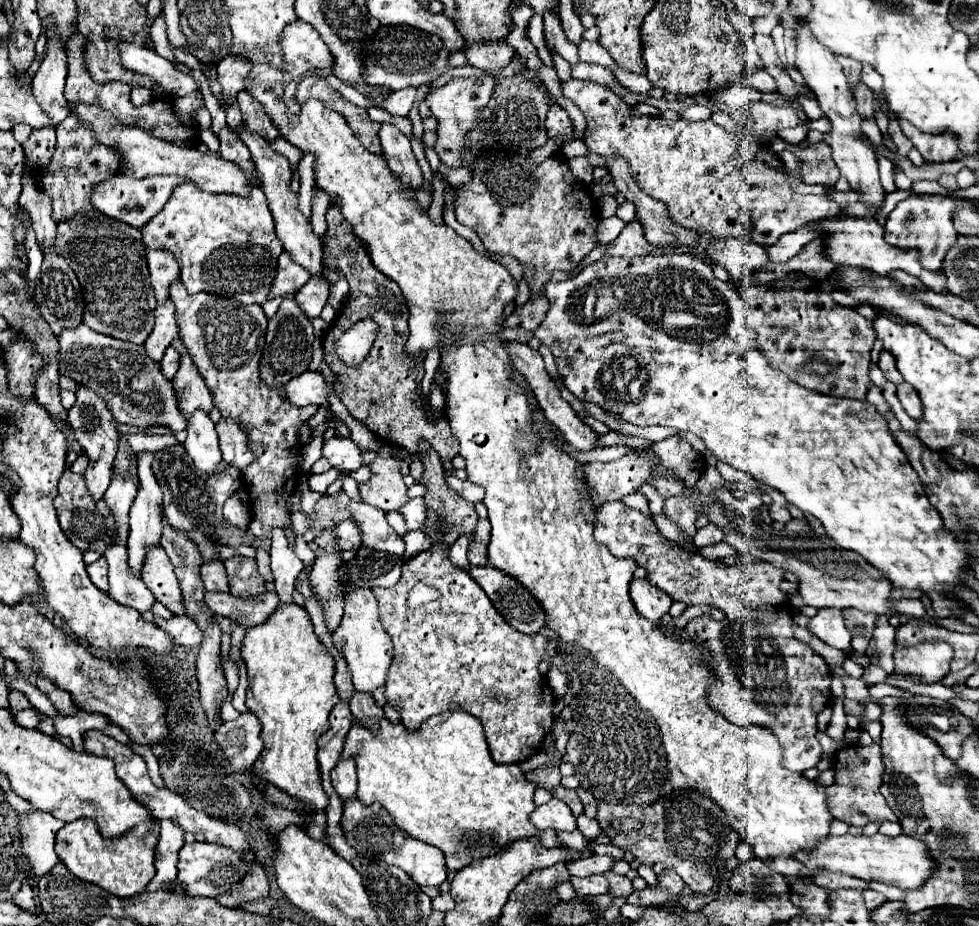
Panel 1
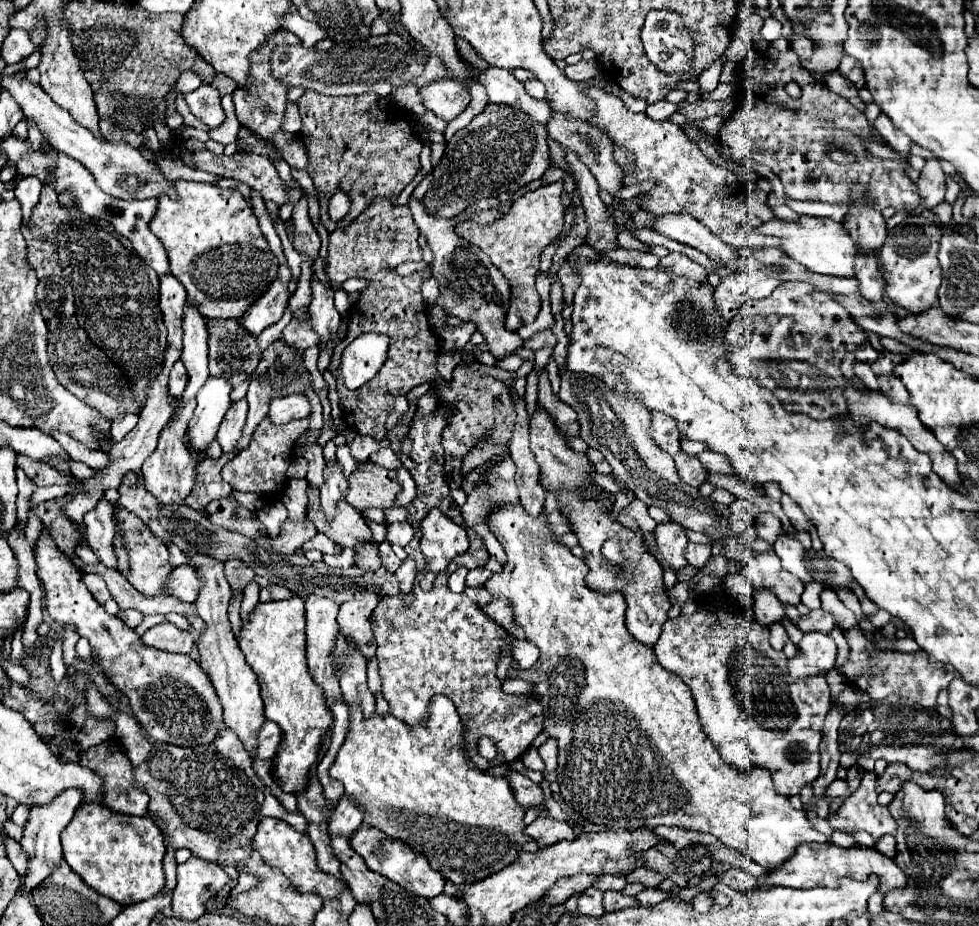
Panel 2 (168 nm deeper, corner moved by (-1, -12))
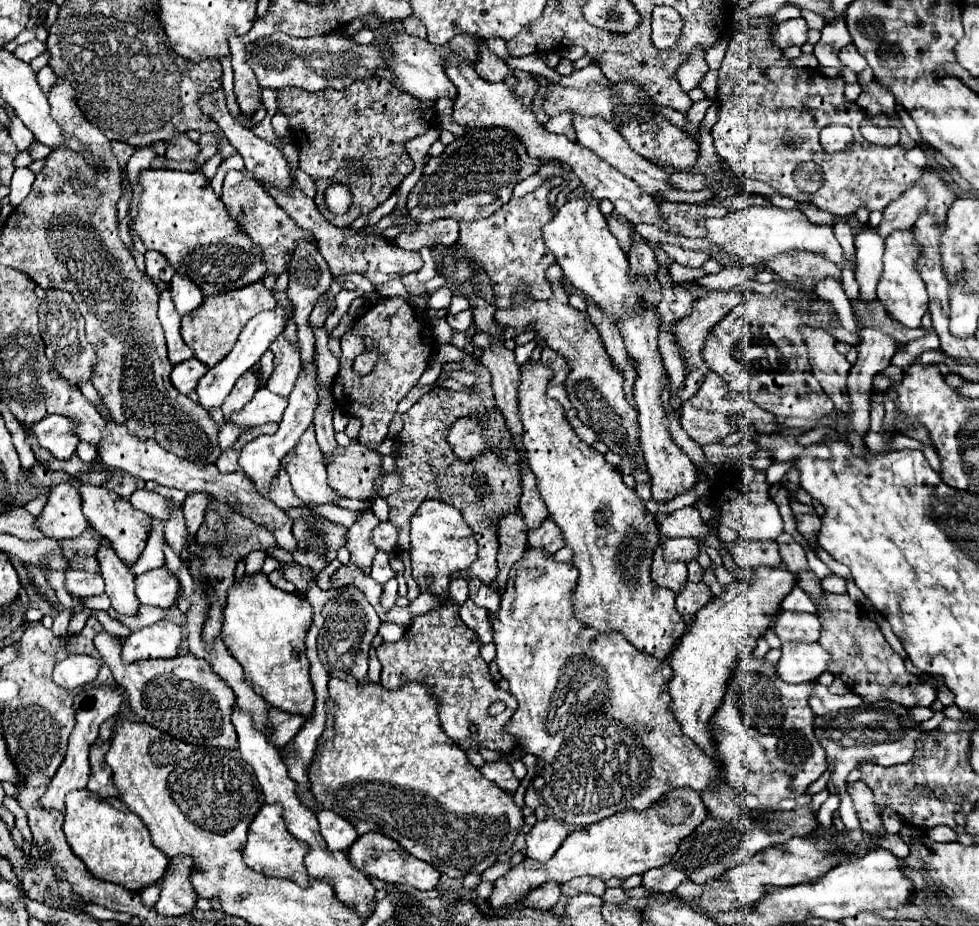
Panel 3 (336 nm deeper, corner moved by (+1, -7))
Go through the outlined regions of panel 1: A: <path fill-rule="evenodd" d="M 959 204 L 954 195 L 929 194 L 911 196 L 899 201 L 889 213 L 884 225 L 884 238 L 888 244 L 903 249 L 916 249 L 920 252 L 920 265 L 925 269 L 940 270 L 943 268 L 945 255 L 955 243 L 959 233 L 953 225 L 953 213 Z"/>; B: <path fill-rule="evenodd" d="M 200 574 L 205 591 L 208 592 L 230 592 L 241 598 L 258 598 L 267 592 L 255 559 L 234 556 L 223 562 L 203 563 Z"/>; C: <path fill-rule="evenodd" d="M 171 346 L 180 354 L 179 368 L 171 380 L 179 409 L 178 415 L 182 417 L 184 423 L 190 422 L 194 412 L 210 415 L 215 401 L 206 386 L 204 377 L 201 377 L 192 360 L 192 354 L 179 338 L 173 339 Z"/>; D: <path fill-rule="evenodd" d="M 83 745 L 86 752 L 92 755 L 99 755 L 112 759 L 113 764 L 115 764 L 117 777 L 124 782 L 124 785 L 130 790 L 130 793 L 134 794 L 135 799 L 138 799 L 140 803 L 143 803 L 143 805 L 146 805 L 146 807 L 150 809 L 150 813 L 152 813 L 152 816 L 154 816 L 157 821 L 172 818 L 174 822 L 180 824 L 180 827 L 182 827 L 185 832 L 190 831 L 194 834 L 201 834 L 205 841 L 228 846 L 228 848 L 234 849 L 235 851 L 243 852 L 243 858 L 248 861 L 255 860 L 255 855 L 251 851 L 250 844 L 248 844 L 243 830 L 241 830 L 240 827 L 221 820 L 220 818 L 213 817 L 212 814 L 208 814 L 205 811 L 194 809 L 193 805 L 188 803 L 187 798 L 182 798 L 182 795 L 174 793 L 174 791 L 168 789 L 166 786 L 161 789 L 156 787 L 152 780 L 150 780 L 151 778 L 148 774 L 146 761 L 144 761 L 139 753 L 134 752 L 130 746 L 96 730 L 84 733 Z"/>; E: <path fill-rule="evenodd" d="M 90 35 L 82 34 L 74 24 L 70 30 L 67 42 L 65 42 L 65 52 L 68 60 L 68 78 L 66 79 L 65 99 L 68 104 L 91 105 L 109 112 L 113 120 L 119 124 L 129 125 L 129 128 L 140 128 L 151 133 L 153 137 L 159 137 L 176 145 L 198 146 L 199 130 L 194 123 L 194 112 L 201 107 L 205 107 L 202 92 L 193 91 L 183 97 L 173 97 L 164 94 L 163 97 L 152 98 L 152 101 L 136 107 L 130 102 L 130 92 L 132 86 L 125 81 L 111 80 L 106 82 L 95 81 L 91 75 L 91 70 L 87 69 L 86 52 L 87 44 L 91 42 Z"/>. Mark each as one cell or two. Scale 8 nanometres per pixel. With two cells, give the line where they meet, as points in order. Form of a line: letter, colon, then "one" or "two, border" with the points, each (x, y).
A: one
B: two, border (223, 562), (227, 577), (229, 591)
C: one
D: one
E: one

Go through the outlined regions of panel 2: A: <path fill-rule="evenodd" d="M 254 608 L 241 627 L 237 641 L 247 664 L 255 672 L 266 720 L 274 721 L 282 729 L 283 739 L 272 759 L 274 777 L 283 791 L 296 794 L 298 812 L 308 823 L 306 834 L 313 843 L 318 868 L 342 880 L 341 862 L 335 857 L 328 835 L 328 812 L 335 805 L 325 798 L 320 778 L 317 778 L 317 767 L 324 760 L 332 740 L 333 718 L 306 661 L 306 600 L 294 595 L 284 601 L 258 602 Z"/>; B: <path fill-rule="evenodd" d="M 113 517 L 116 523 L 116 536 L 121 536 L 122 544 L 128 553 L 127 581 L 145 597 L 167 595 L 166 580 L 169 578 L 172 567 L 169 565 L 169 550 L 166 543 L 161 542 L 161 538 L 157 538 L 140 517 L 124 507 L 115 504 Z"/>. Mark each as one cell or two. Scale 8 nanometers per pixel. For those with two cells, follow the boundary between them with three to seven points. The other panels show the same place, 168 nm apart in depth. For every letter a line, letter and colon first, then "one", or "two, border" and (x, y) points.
A: two, border (331, 726), (320, 739), (316, 760), (308, 769), (305, 784), (295, 793)
B: one

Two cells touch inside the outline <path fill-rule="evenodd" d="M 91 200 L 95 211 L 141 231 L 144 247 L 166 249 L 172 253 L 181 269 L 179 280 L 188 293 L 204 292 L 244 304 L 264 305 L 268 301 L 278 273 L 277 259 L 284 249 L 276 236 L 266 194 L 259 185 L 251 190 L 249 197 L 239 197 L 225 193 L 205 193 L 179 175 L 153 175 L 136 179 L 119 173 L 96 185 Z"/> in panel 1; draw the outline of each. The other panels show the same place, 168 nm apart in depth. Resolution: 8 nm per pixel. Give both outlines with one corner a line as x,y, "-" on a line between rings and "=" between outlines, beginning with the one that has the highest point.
119,173
96,185
92,195
92,204
95,211
127,223
138,230
148,222
153,215
158,214
170,200
172,192
176,187
187,182
187,179
179,175
153,175
143,179
136,179
=
191,182
182,183
174,189
163,209
153,215
139,231
142,232
144,247
166,249
176,257
181,269
179,280
188,293
204,292
244,304
264,305
268,301
278,273
277,259
284,249
283,243
276,236
266,194
259,185
251,190
249,197
239,197
225,193
205,193

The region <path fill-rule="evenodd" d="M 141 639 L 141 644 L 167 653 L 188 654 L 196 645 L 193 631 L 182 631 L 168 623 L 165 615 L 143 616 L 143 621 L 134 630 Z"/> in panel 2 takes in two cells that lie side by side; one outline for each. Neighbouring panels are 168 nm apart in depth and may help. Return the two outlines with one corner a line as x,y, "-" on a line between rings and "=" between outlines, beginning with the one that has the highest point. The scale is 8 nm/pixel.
156,613
155,615
147,616
145,615
143,616
142,623
140,623
140,625
138,625
134,631
136,631
135,633
137,633
137,635
140,637
145,631
149,630
149,628
165,622
167,622
167,619
165,619
165,615
162,613
=
160,623
140,636
141,644
167,653
188,654
196,645
193,631
182,631
172,623

